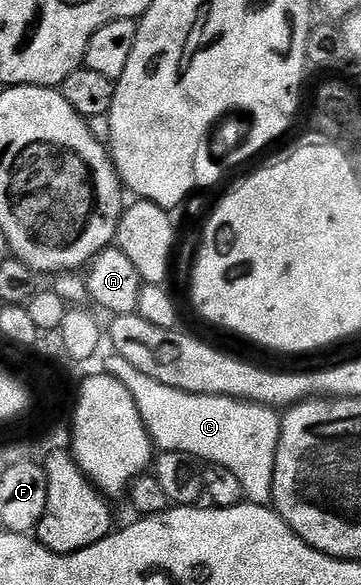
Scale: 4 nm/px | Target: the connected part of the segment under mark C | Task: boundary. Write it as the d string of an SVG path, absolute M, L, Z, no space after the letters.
M114 353L103 366L104 373L119 379L131 392L135 404L139 408L139 416L149 433L154 447L164 452L174 450L180 454L190 454L191 457L205 464L231 468L235 476L243 484L243 492L248 501L257 506L268 506L273 500L273 481L275 480L275 456L281 435L282 415L269 406L261 406L258 402L244 402L241 398L228 398L218 394L192 394L179 388L167 388L167 384L159 384L159 380L151 380L139 368L134 368L123 356Z

